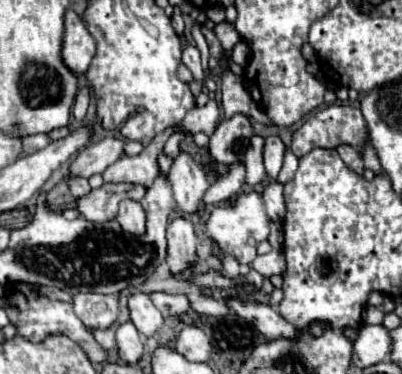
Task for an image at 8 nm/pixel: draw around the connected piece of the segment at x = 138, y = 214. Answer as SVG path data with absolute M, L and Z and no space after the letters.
M131 199L121 201L117 221L125 233L131 233L131 235L145 233L145 211L137 201L131 201Z

